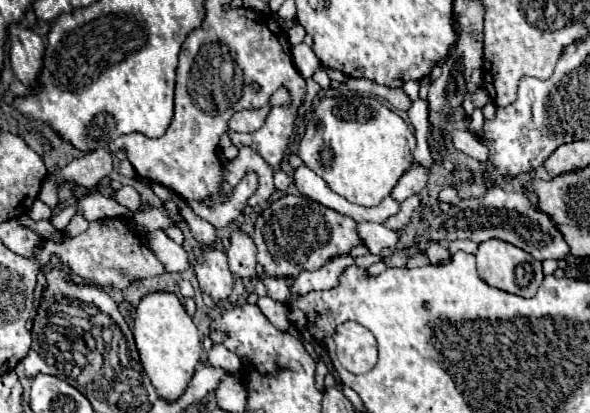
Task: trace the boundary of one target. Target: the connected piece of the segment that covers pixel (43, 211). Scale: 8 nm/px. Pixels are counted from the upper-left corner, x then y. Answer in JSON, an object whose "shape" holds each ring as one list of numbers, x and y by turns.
{"shape":[[34,200,32,208,30,208,26,214,28,214,28,218,30,218,30,220,38,222,38,220,50,220,50,216,52,216,52,210,50,210,50,208,48,208,44,202,40,202,40,200]]}

